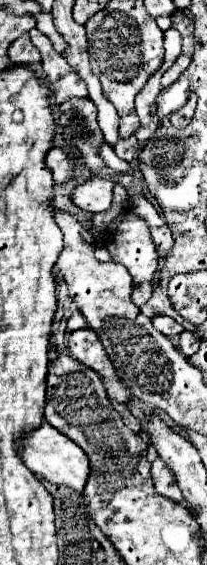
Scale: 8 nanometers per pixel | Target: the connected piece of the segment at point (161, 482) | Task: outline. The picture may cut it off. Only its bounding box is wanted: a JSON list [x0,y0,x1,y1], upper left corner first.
[151,458,183,502]

